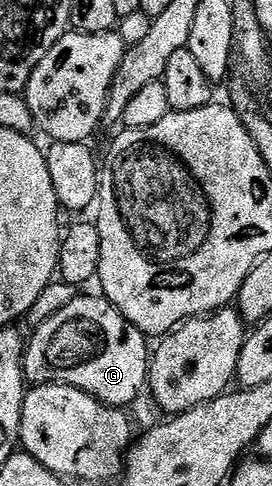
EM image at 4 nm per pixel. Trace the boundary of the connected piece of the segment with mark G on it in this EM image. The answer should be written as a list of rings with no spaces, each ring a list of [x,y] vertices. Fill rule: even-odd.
[[[77,295],[66,310],[58,310],[54,318],[31,333],[24,353],[24,378],[32,386],[68,384],[90,393],[103,404],[124,408],[145,391],[150,340],[103,295],[95,295]]]

